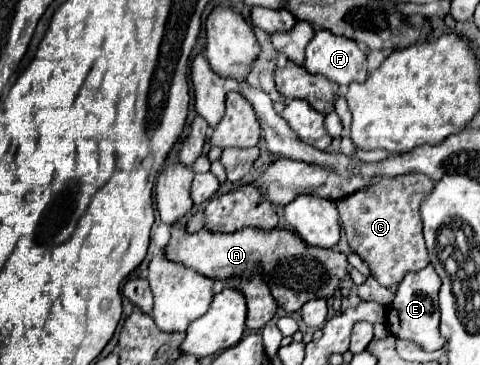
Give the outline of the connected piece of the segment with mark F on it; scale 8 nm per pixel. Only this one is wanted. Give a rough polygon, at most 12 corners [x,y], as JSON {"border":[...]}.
{"border":[[318,30],[304,68],[342,88],[364,82],[366,54],[358,44]]}

